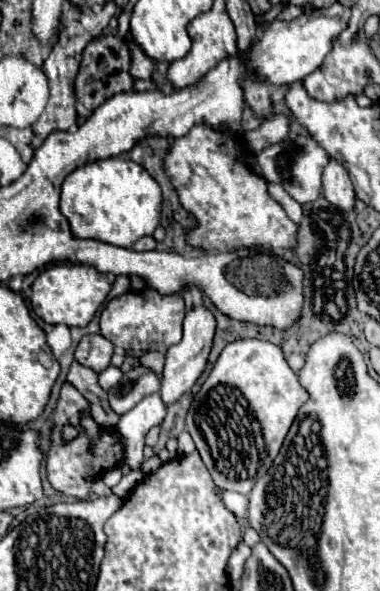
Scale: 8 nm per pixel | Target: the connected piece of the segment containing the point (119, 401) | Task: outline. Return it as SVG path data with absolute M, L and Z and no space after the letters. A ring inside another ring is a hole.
M137 366L129 372L123 374L121 382L107 392L109 396L109 404L117 414L125 414L127 410L131 410L141 398L159 392L161 388L161 378L145 368L145 366Z

